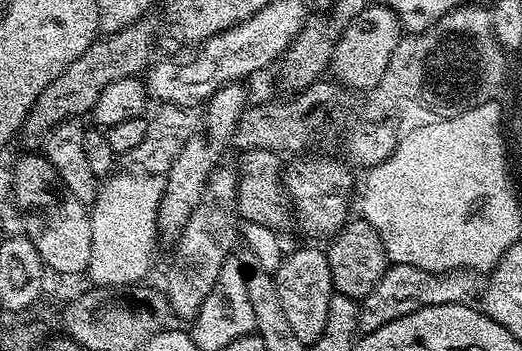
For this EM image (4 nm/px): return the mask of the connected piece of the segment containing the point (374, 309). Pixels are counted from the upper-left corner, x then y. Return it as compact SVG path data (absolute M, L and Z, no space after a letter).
M393 264L381 277L379 284L375 284L375 288L371 288L371 292L367 292L367 296L360 299L361 311L357 329L361 334L370 334L375 332L375 328L383 328L383 324L391 324L391 320L399 316L407 316L419 308L431 308L439 304L455 304L456 302L469 304L480 295L482 289L483 278L476 270L448 270L442 274L436 274L427 272L423 268L415 268L411 264Z

